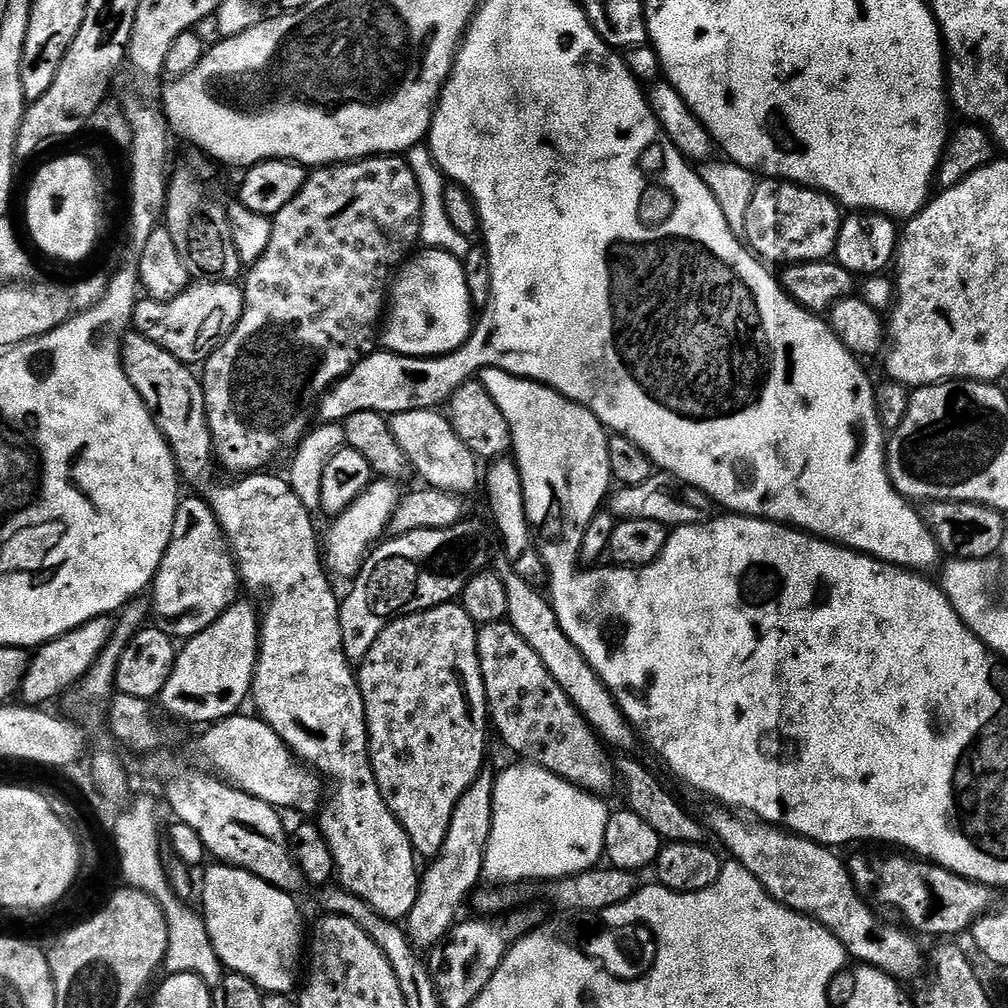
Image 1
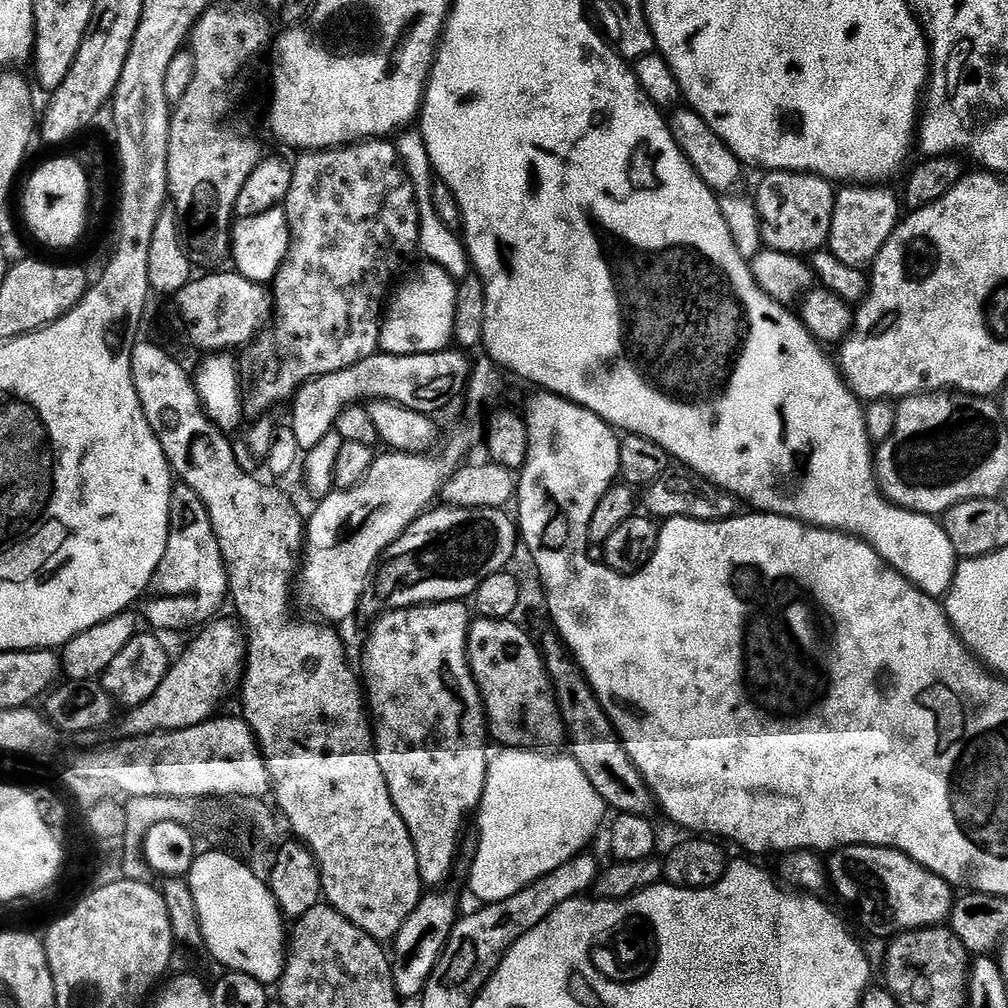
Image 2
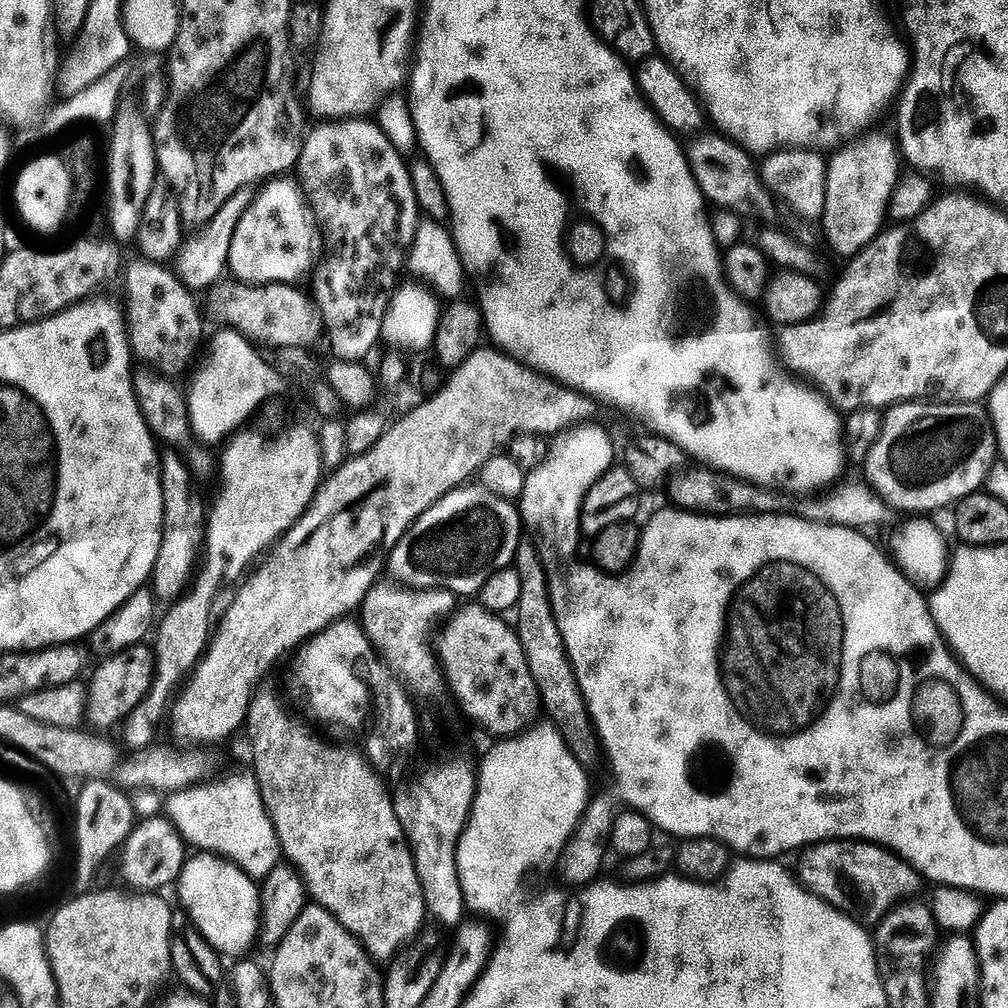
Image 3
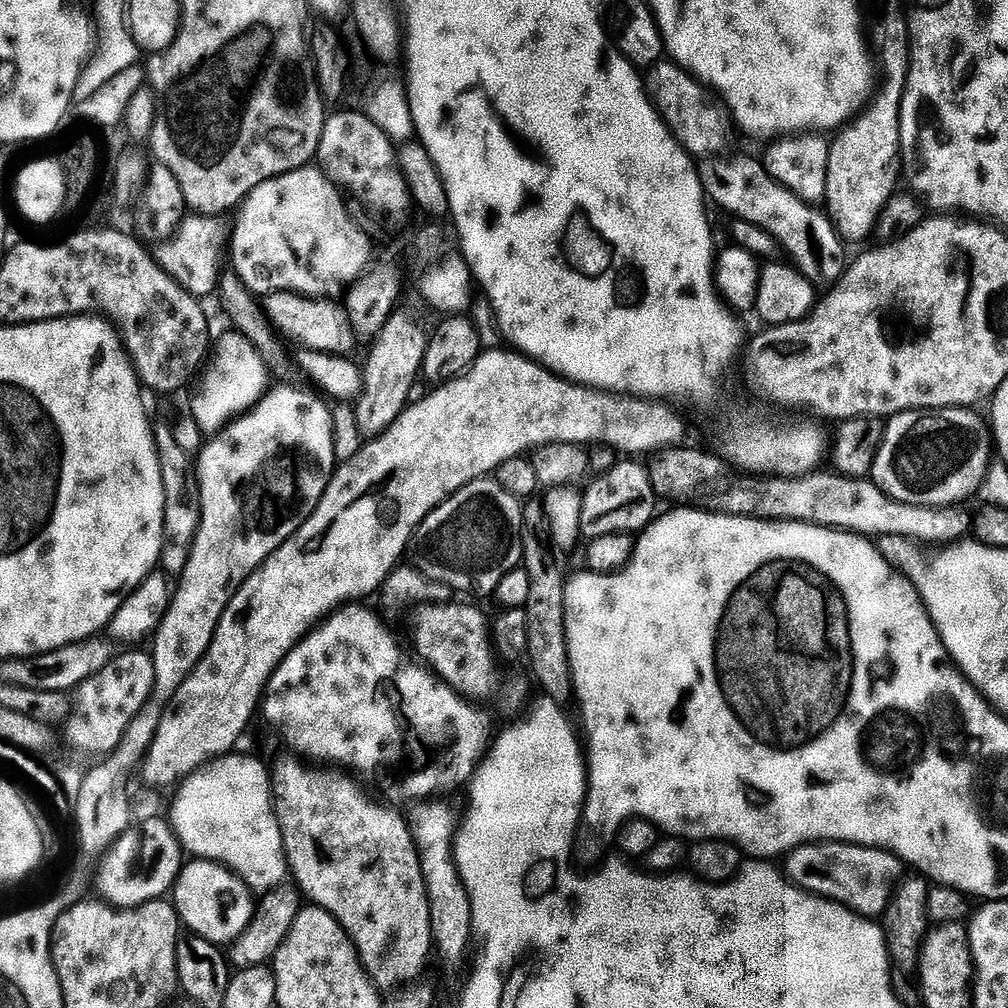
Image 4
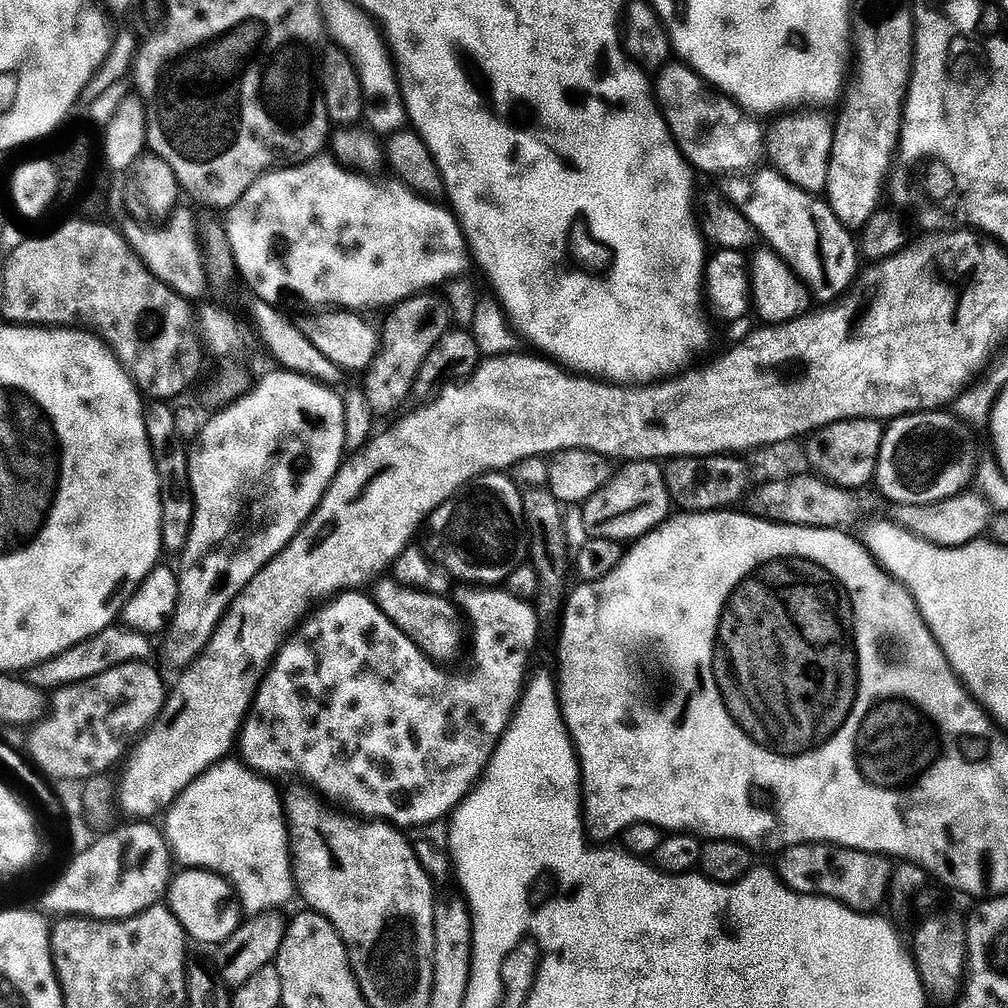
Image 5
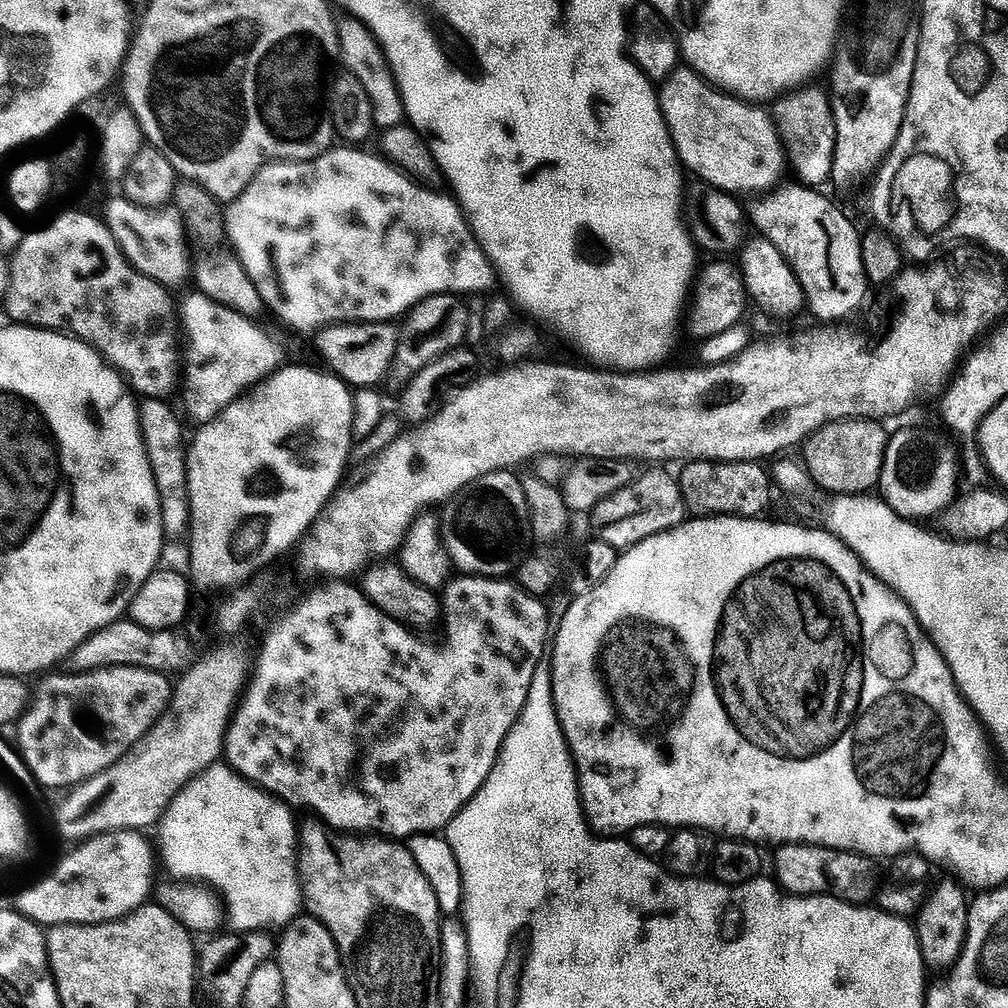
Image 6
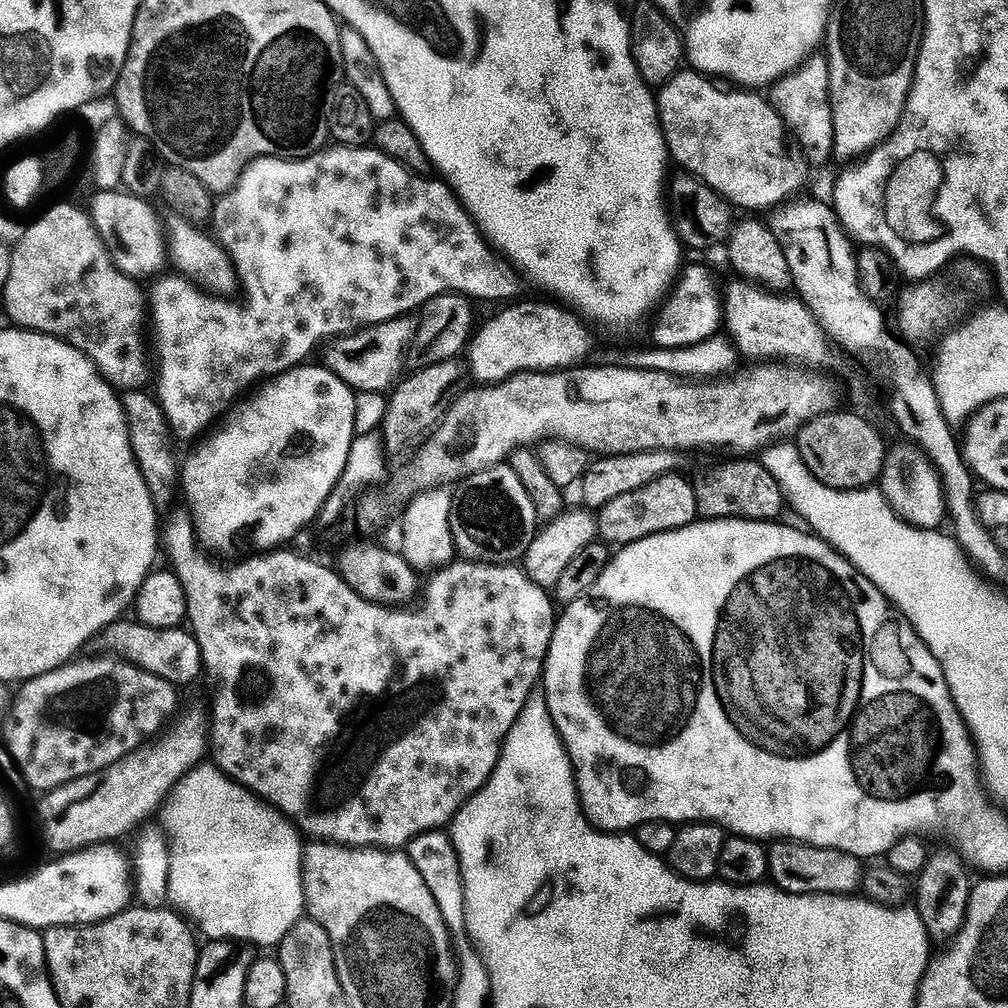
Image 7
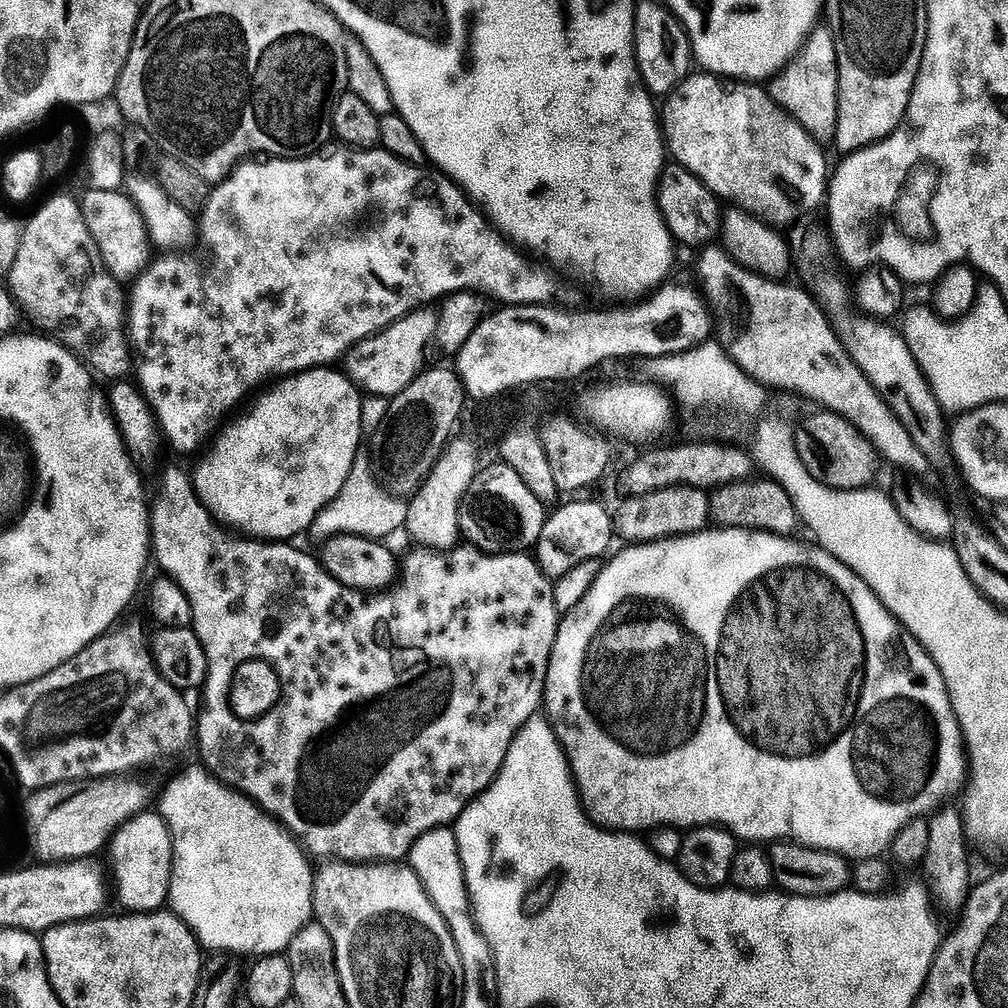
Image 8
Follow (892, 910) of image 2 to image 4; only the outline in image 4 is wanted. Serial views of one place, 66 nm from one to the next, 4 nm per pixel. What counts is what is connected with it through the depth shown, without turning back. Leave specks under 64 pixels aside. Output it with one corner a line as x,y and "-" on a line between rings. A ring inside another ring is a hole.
803,844
787,853
787,860
786,875
796,887
850,908
857,916
865,918
883,917
901,883
900,875
906,872
905,865
893,852
886,852
883,848
868,848
865,844

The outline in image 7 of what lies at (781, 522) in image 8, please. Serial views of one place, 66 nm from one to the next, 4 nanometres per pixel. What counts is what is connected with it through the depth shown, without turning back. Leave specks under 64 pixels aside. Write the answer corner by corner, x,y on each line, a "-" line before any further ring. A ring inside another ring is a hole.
736,458
733,464
720,464
700,477
695,477
692,489
696,499
696,511
705,520
767,520
776,522
781,519
780,511
785,511
786,501
774,474
764,468
756,458

